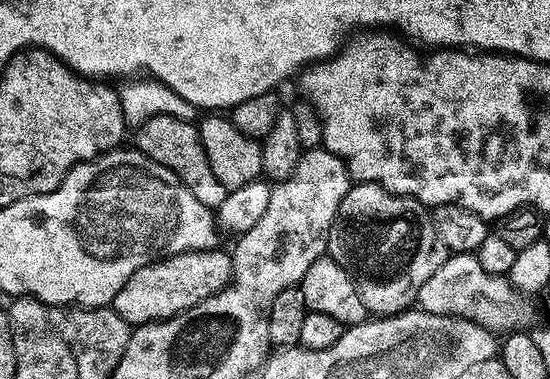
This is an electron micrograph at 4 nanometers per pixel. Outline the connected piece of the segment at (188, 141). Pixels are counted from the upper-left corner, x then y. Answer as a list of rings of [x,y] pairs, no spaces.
[[[155,116],[145,124],[139,125],[135,132],[135,147],[139,148],[142,154],[154,158],[158,166],[166,166],[166,170],[178,174],[186,190],[190,190],[190,194],[194,194],[194,198],[198,198],[202,206],[213,210],[222,206],[229,192],[226,186],[222,186],[222,182],[218,182],[214,170],[210,170],[210,162],[206,162],[206,150],[202,146],[200,129],[193,121],[173,116]]]

